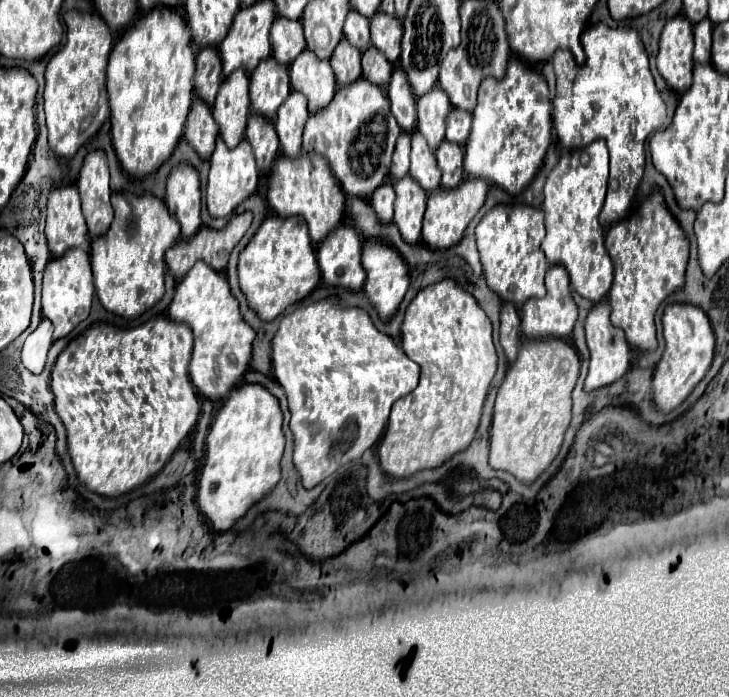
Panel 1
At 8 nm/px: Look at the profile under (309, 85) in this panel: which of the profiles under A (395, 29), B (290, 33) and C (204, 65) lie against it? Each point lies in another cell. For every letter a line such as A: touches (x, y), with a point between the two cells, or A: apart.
A: apart
B: touches (297, 55)
C: apart

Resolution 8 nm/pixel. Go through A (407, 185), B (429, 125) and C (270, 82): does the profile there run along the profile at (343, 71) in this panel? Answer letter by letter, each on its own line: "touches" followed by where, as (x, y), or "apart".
A: apart
B: apart
C: apart

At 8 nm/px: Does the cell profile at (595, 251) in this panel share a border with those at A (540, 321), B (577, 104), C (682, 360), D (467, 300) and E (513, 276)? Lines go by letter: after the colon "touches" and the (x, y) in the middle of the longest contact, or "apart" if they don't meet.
A: touches (567, 274)
B: touches (607, 178)
C: apart
D: apart
E: touches (543, 236)

